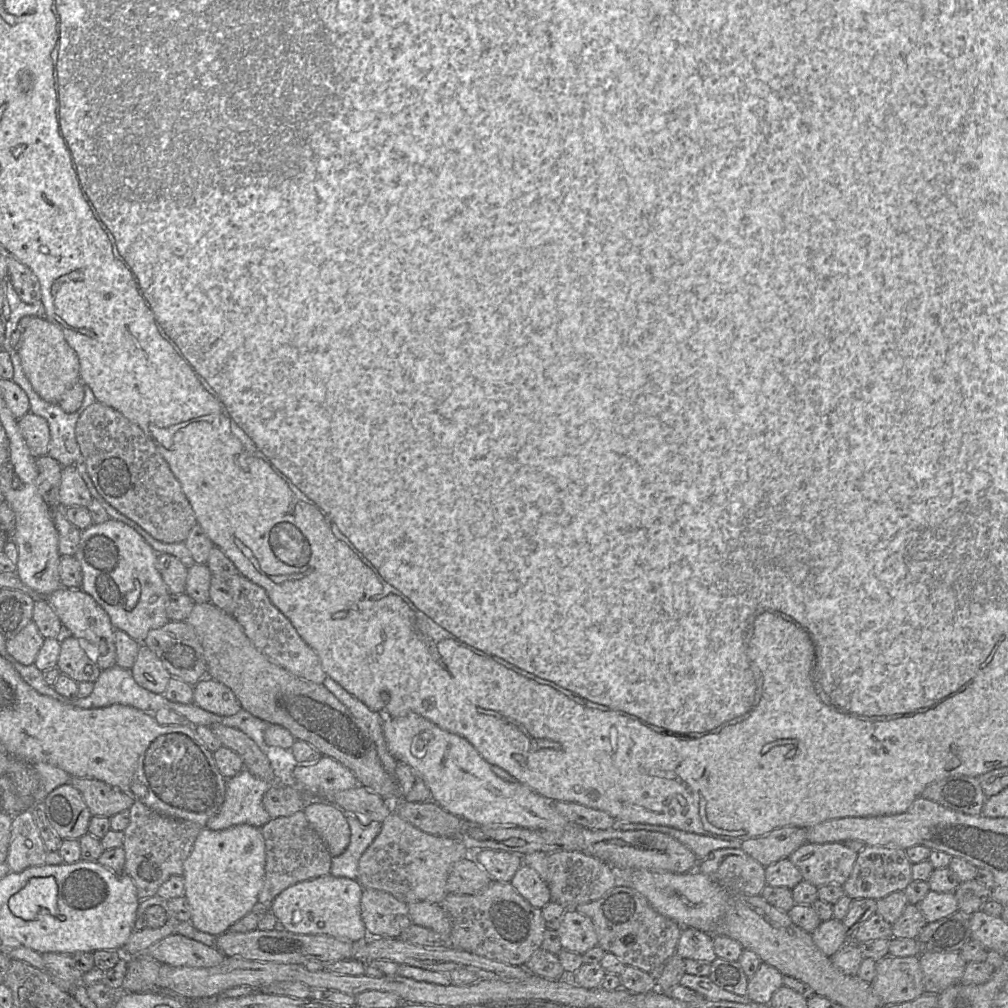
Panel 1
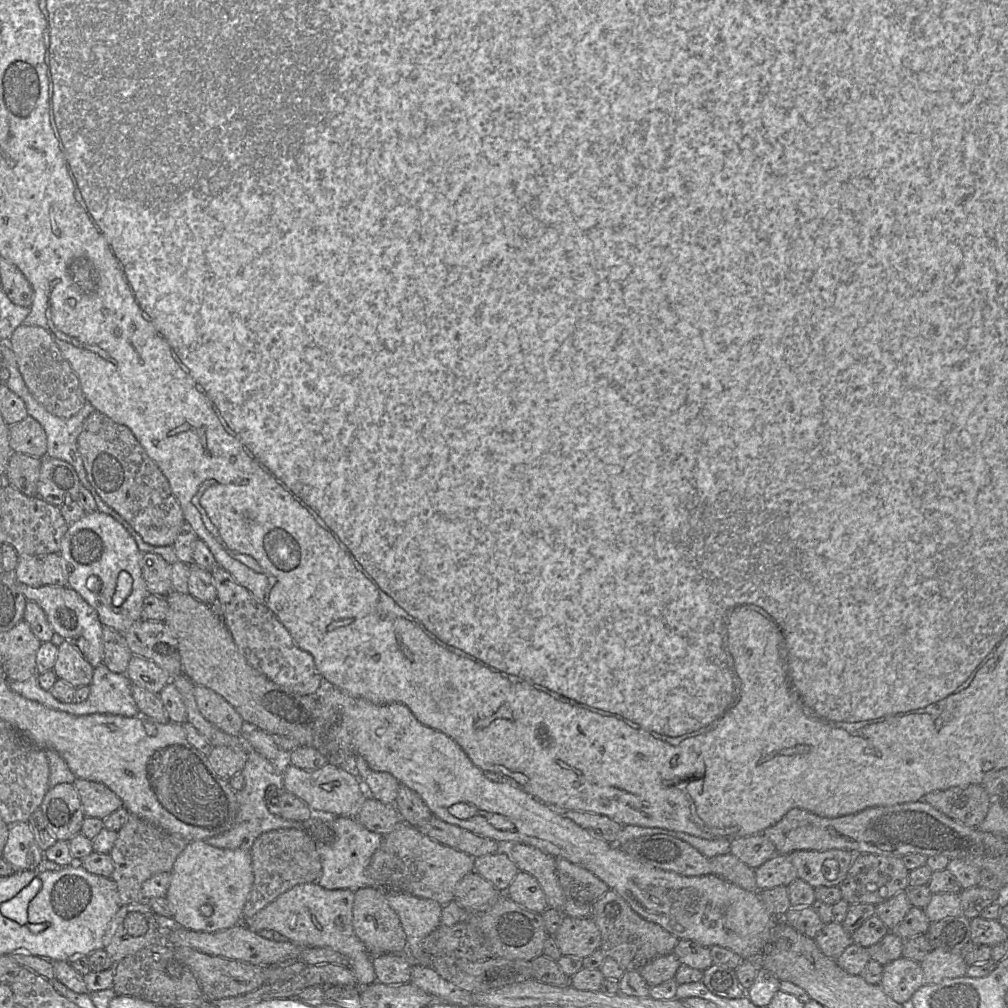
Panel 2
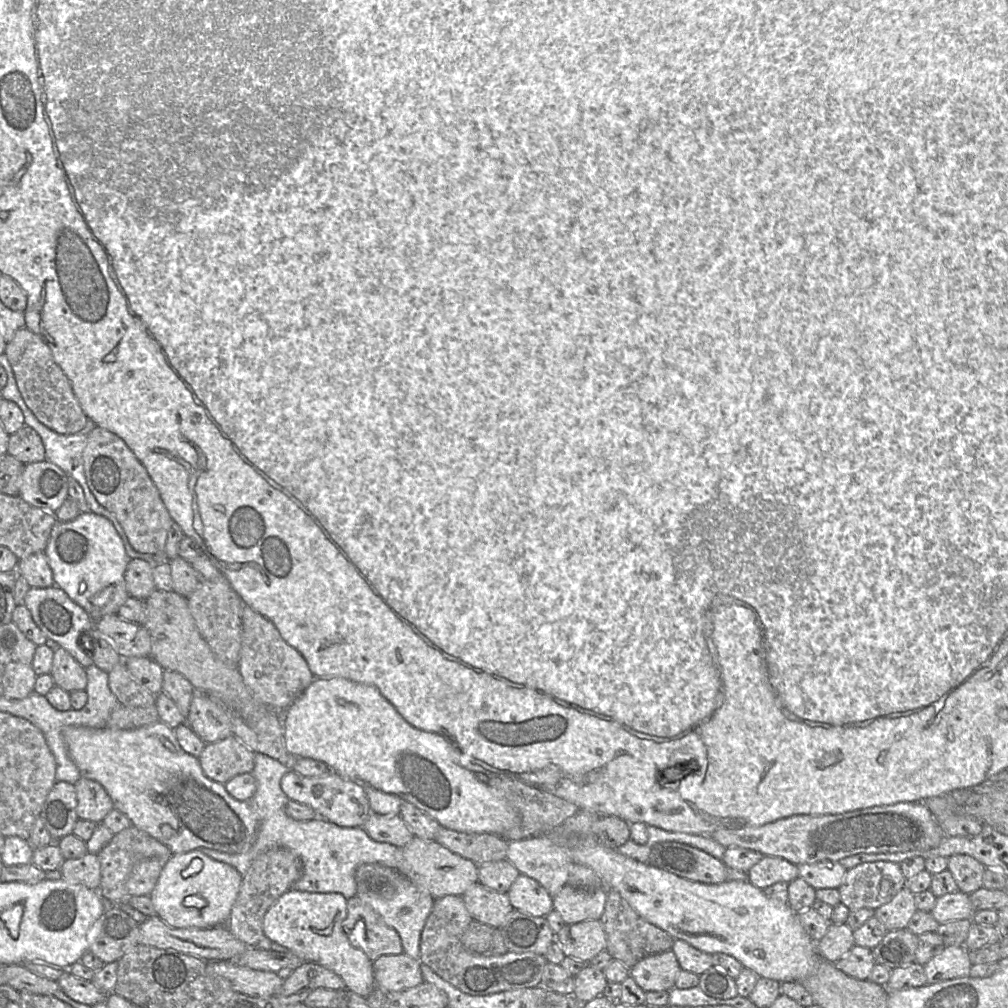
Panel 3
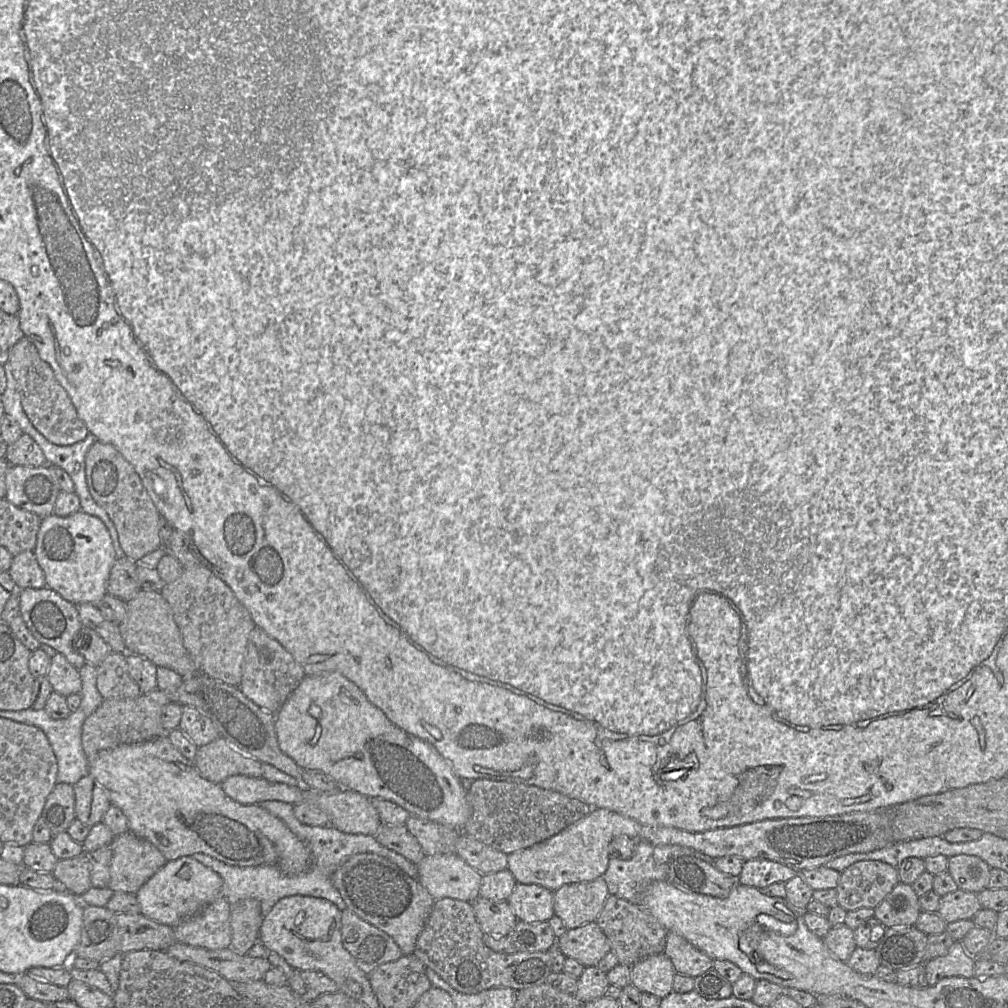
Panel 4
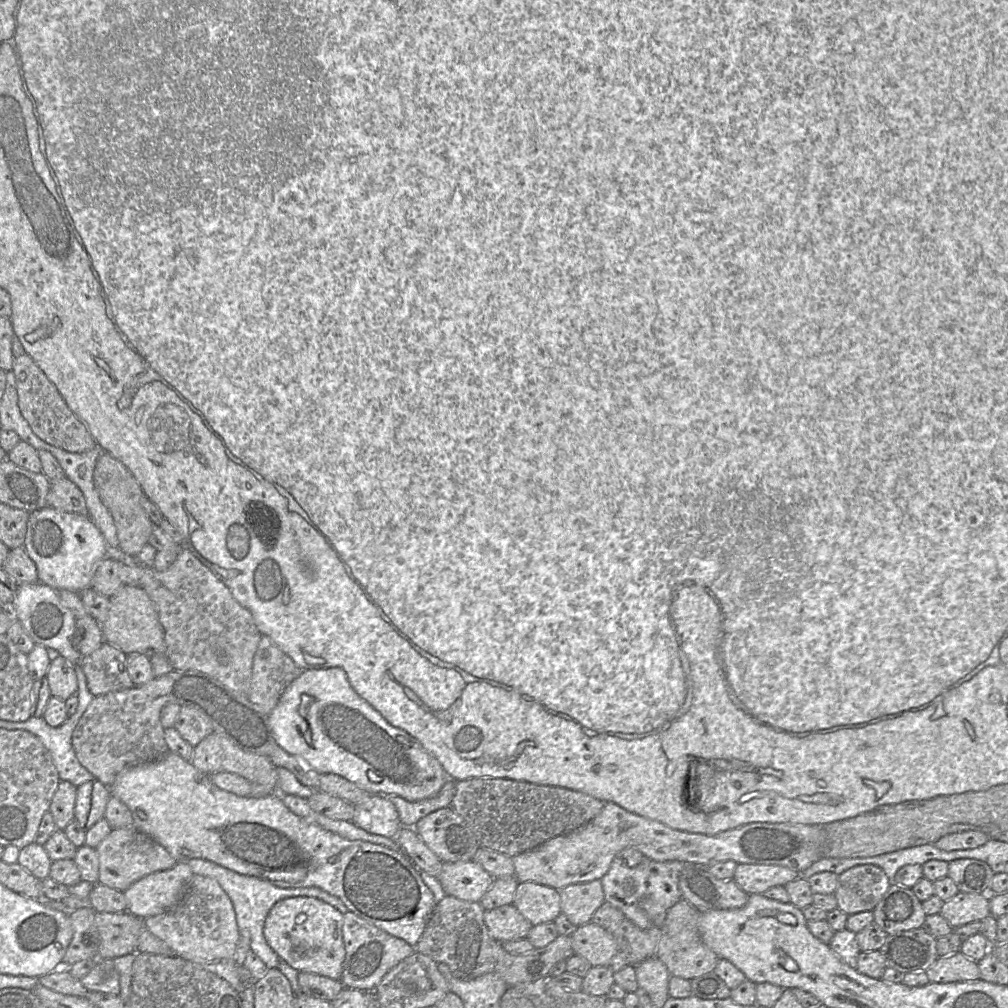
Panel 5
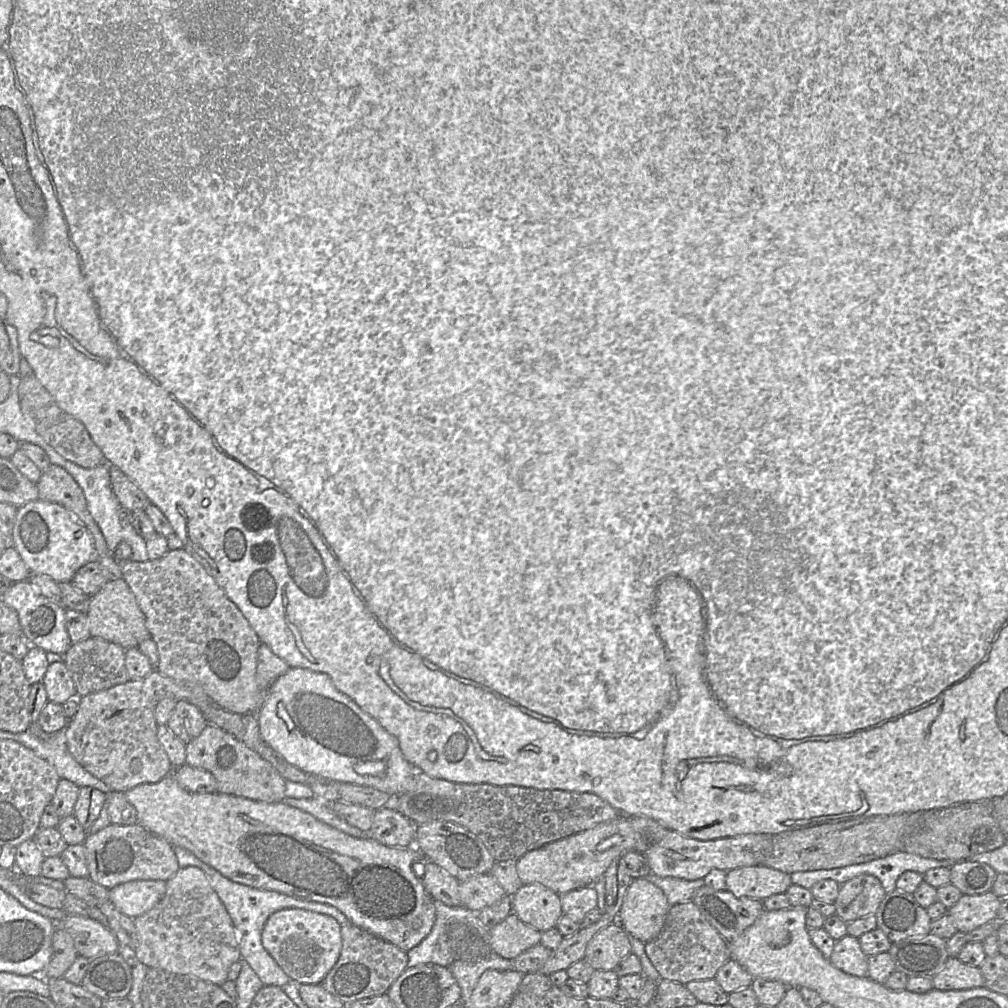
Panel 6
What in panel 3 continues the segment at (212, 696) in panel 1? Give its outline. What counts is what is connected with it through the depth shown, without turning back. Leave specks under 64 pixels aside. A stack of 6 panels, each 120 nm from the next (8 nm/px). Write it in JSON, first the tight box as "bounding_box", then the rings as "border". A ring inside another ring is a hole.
{"bounding_box":[185,690,232,743],"border":[[[194,690],[185,723],[206,743],[214,743],[231,736],[232,727],[225,710],[207,693]]]}

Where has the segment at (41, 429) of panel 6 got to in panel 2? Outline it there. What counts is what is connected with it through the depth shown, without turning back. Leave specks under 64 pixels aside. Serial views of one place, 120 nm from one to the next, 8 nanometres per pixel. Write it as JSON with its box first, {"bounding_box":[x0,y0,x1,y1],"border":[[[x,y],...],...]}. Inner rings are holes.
{"bounding_box":[8,324,86,419],"border":[[[21,324],[11,335],[8,345],[15,354],[19,371],[29,392],[45,410],[56,417],[67,419],[83,408],[86,398],[79,378],[45,329]]]}

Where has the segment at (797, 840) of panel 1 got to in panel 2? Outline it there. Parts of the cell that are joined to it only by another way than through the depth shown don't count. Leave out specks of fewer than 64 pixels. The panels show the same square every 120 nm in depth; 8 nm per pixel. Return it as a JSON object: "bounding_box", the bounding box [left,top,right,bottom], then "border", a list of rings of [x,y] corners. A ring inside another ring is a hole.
{"bounding_box":[730,834,777,869],"border":[[[763,834],[731,840],[730,853],[753,869],[777,854],[774,844]]]}

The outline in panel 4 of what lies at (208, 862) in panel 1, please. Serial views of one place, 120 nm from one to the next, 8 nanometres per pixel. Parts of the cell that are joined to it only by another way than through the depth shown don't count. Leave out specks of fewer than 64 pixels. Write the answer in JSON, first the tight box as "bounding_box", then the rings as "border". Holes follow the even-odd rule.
{"bounding_box":[136,856,223,926],"border":[[[192,856],[168,861],[136,892],[141,914],[164,925],[175,926],[198,914],[222,896],[223,881],[219,874]]]}

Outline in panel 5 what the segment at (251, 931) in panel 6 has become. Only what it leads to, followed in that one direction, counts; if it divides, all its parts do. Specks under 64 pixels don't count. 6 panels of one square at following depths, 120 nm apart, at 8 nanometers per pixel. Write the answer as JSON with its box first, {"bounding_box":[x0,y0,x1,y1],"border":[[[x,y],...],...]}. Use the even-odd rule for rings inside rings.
{"bounding_box":[186,858,349,969],"border":[[[194,858],[186,861],[186,863],[195,875],[207,876],[219,883],[232,902],[240,934],[249,937],[250,950],[264,962],[268,969],[277,968],[280,962],[279,956],[267,944],[263,932],[266,916],[278,901],[289,897],[314,897],[333,906],[342,914],[346,914],[349,911],[338,897],[318,887],[285,889],[253,876],[239,874],[208,860]]]}

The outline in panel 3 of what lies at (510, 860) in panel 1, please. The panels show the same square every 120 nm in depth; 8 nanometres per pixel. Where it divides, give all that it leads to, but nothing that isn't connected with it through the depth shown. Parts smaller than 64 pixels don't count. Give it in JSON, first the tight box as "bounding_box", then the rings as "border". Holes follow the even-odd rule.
{"bounding_box":[478,859,519,893],"border":[[[507,859],[478,866],[478,882],[499,893],[507,893],[519,874],[519,871]]]}

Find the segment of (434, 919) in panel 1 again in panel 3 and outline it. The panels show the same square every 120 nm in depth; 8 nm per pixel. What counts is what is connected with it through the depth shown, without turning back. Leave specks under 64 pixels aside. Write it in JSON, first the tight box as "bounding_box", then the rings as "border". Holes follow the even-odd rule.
{"bounding_box":[355,863,435,959],"border":[[[366,863],[355,871],[356,895],[367,903],[400,936],[404,954],[419,959],[420,938],[435,898],[416,886],[397,869],[378,863]]]}

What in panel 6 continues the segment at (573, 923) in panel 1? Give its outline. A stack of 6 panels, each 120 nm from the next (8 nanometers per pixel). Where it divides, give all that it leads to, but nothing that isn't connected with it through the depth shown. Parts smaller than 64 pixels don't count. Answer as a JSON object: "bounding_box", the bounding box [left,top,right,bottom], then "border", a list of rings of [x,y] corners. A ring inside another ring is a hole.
{"bounding_box":[585,922,632,970],"border":[[[617,922],[596,933],[588,942],[585,959],[595,970],[614,970],[632,953],[629,934]]]}

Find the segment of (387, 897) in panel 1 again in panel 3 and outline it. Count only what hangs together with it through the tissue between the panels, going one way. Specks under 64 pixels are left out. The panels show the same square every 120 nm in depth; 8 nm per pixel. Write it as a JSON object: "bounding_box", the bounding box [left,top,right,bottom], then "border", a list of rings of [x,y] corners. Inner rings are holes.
{"bounding_box":[342,895,403,962],"border":[[[357,895],[347,900],[347,915],[342,928],[351,945],[362,950],[372,962],[382,955],[397,955],[403,952],[397,931],[388,926],[382,917]]]}

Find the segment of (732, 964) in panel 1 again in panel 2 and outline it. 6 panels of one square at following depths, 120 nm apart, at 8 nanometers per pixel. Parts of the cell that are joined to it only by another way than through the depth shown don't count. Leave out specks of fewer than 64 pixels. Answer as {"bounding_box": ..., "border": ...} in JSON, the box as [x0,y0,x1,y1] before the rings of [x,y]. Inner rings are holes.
{"bounding_box":[701,964,746,999],"border":[[[712,964],[703,971],[701,982],[719,997],[735,999],[746,995],[746,991],[739,984],[735,970],[727,966]]]}

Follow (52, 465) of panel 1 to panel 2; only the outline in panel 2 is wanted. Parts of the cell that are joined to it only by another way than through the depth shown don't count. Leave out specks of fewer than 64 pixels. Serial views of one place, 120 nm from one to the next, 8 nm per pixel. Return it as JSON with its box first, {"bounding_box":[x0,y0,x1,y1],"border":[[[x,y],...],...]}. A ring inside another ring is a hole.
{"bounding_box":[4,452,41,497],"border":[[[12,452],[4,475],[6,484],[29,497],[37,497],[41,458]]]}

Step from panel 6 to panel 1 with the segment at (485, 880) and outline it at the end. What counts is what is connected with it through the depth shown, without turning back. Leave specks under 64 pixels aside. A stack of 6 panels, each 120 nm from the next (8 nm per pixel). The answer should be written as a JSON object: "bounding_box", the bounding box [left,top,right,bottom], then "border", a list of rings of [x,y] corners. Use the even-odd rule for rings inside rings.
{"bounding_box":[357,813,471,904],"border":[[[395,813],[383,823],[380,834],[358,862],[357,881],[364,889],[387,892],[406,904],[426,901],[440,904],[447,895],[447,879],[453,865],[471,852],[457,838],[431,835]]]}

